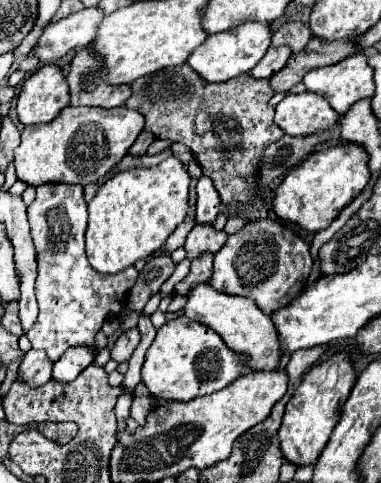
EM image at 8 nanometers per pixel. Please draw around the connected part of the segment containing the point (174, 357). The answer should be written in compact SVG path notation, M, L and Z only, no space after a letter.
M177 316L157 330L155 340L145 354L141 378L153 398L187 402L223 390L245 370L245 358L231 352L217 332L199 322L187 320L185 316Z

